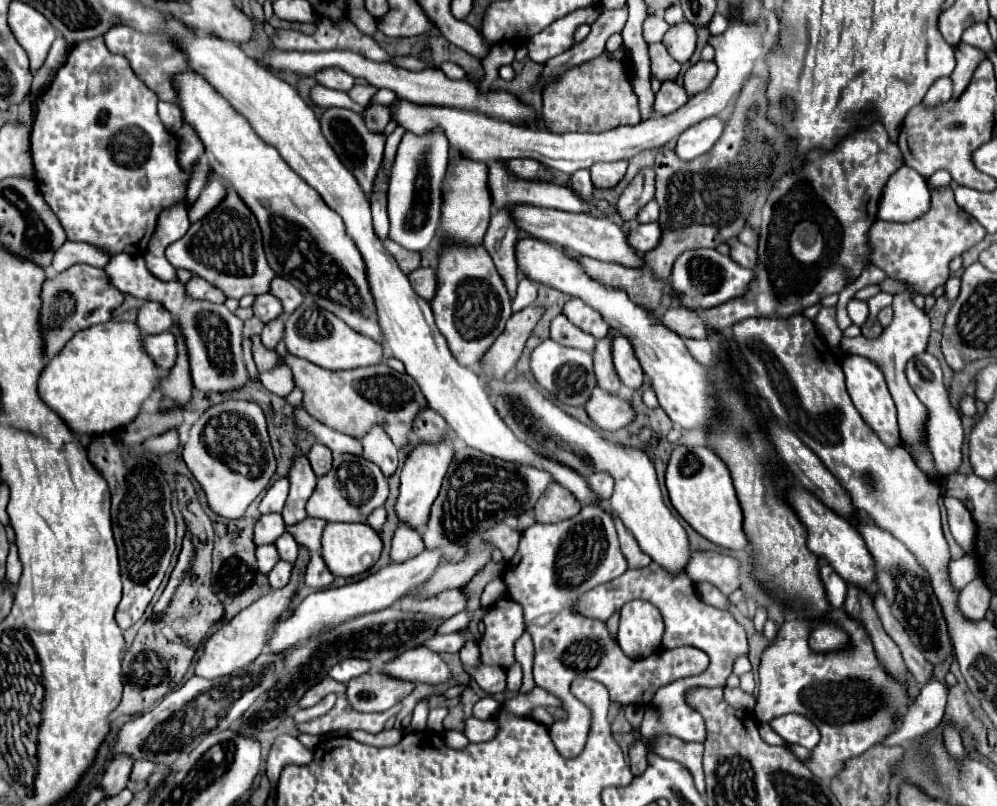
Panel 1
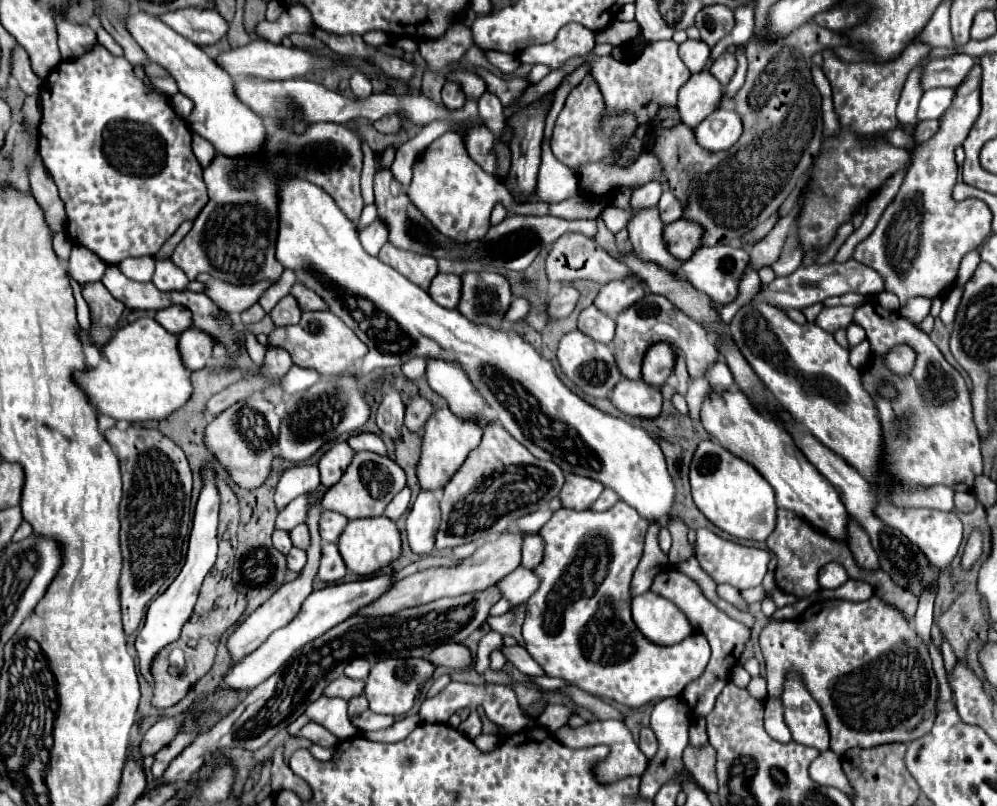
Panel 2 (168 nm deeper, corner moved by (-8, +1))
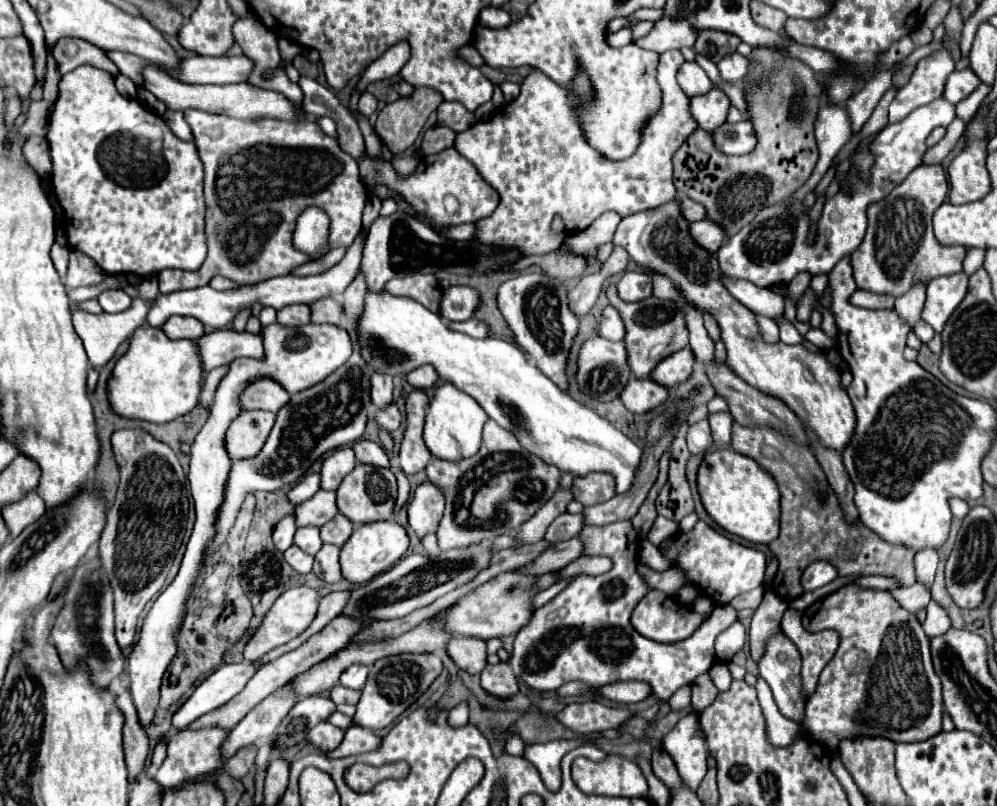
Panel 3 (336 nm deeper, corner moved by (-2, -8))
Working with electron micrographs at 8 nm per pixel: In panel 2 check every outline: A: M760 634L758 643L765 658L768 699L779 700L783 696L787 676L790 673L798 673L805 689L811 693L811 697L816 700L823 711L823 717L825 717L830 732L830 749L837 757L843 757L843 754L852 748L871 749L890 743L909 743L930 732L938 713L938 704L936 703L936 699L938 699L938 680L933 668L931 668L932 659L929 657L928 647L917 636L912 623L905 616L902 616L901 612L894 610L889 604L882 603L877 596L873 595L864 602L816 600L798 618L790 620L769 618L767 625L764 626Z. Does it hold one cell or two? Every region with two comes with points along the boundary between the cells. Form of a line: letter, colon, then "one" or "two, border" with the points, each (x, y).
A: one

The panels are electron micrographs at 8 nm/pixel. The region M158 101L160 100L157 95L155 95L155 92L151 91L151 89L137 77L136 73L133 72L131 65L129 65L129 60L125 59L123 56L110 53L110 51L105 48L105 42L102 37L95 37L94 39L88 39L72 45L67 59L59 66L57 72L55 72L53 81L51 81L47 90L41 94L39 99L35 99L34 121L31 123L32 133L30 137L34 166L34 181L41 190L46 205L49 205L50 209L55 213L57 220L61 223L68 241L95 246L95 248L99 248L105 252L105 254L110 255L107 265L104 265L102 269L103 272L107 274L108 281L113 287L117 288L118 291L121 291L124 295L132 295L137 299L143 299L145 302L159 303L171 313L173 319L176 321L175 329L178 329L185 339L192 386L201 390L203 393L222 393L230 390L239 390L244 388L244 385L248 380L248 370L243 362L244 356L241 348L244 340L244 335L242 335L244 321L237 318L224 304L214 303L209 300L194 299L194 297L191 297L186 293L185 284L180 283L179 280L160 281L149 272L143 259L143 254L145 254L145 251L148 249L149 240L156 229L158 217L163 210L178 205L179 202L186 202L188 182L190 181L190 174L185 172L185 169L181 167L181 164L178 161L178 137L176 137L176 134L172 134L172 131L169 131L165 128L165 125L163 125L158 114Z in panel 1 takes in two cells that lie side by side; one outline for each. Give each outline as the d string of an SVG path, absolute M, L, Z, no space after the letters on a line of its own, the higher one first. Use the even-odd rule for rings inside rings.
M95 37L72 45L67 59L55 72L53 81L47 90L41 94L39 99L35 99L34 121L31 123L32 133L30 137L34 181L41 190L46 205L49 205L61 223L68 241L95 246L110 256L118 253L127 253L134 255L134 257L143 256L148 249L149 240L153 236L158 217L163 210L178 205L179 202L186 202L190 174L185 172L178 161L178 137L163 125L158 114L158 101L160 100L155 92L151 91L133 72L129 60L123 56L110 53L105 48L102 37Z
M118 253L110 256L107 265L104 265L102 269L107 274L109 283L124 295L132 295L137 299L143 299L145 302L159 303L171 313L176 321L175 329L178 329L185 339L193 387L201 390L203 393L222 393L244 388L248 380L248 370L243 362L244 356L241 348L244 340L244 335L242 335L244 321L237 318L228 307L209 300L194 299L194 297L186 293L185 284L180 283L179 280L160 281L149 272L145 266L143 256L134 257L134 255L128 255L127 253Z

